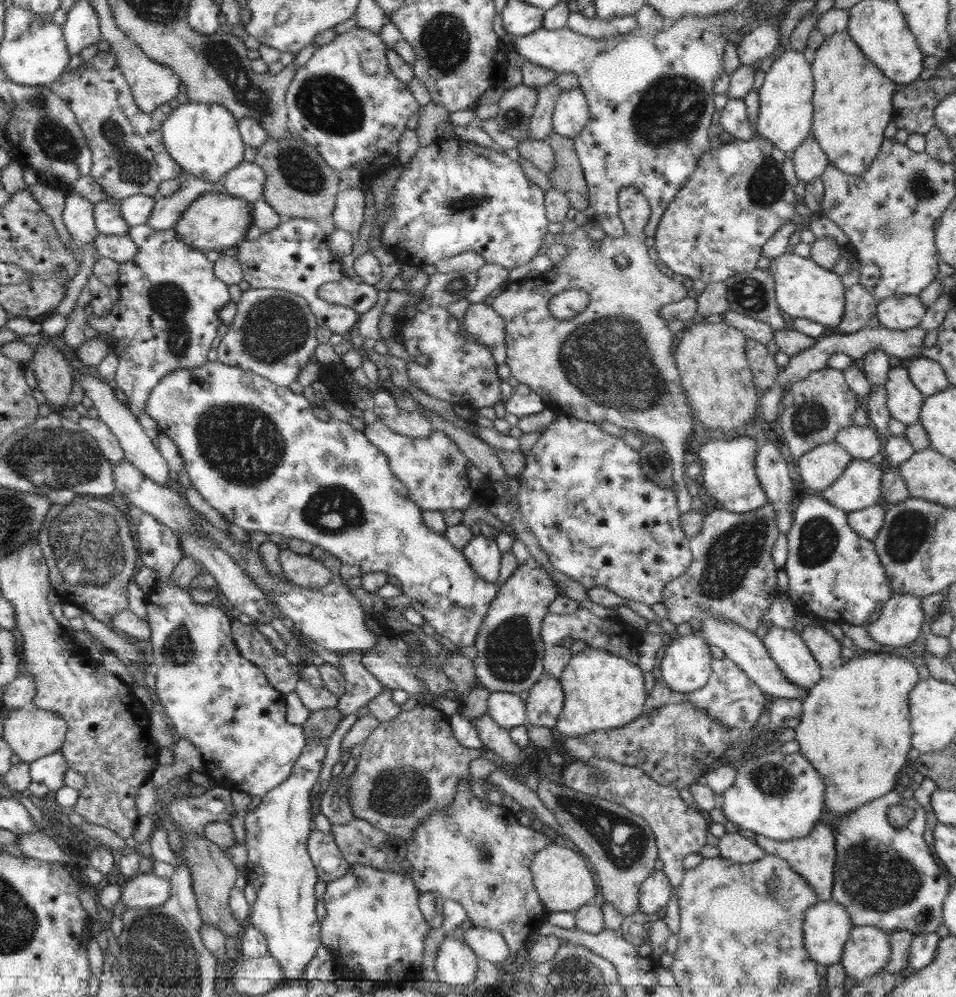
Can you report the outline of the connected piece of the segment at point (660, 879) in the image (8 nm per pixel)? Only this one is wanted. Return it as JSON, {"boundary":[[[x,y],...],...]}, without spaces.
{"boundary":[[[654,871],[640,886],[640,912],[645,917],[655,917],[655,913],[667,906],[673,886],[666,873]]]}

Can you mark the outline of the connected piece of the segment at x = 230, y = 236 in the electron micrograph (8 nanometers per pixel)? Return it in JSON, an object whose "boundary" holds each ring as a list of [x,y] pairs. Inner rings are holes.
{"boundary":[[[206,192],[190,202],[190,206],[184,210],[184,214],[180,214],[180,220],[173,228],[181,242],[206,253],[221,252],[224,248],[244,243],[252,224],[252,201],[230,196],[226,192]]]}

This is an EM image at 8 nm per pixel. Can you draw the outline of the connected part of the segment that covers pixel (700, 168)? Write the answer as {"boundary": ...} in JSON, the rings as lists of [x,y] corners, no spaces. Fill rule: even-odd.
{"boundary":[[[758,134],[748,141],[735,140],[722,147],[713,147],[700,155],[694,173],[661,216],[652,248],[654,258],[664,262],[675,274],[702,280],[706,284],[722,282],[754,270],[764,244],[796,214],[796,185],[791,154],[774,147],[772,142]]]}

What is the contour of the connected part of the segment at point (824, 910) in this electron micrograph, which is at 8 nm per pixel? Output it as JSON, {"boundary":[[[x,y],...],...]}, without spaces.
{"boundary":[[[819,900],[806,909],[802,930],[810,958],[828,966],[840,963],[853,924],[842,905],[833,900]]]}

